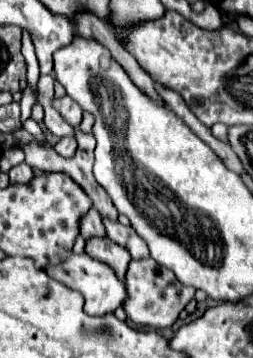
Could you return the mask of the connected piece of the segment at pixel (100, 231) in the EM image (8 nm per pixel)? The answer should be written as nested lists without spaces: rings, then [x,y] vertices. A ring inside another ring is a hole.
[[[94,209],[86,215],[86,219],[82,221],[82,227],[80,227],[80,233],[84,239],[92,239],[92,237],[106,237],[106,229],[104,229],[104,223],[102,223],[102,215]]]

